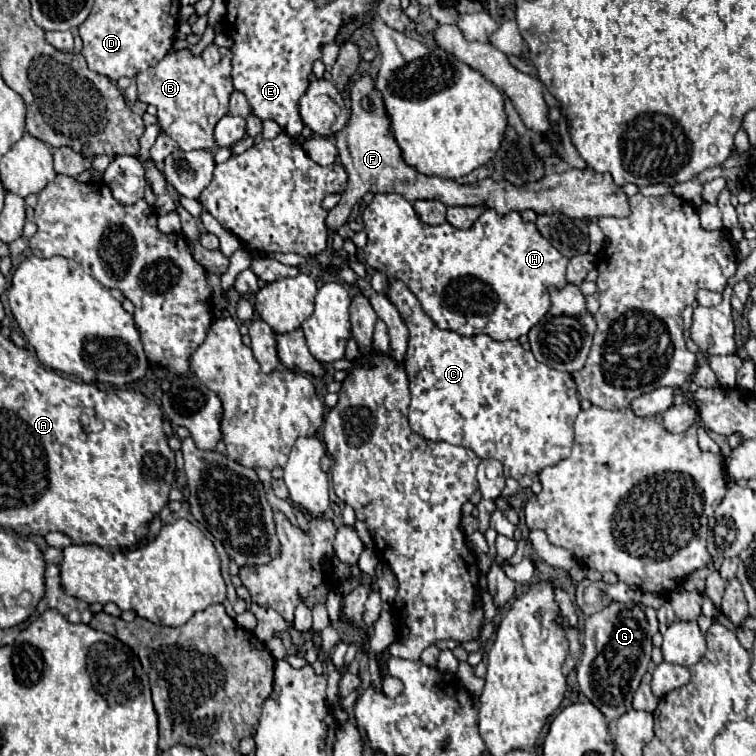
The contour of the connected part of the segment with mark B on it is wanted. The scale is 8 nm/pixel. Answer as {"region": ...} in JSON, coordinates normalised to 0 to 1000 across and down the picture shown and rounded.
{"region":[[[276,58],[266,71],[242,63],[224,69],[213,82],[179,101],[184,132],[208,143],[208,156],[239,198],[282,198],[284,164],[303,148],[303,127],[311,119],[306,108],[306,66]]]}

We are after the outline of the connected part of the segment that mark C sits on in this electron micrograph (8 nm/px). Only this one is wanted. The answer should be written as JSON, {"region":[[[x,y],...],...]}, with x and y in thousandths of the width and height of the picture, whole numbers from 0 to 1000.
{"region":[[[528,370],[517,373],[517,386],[515,386],[515,397],[525,405],[525,410],[530,413],[538,434],[541,434],[541,460],[538,460],[538,471],[536,471],[536,487],[541,495],[541,516],[544,516],[544,534],[541,534],[541,558],[546,571],[552,571],[554,577],[573,582],[573,585],[591,585],[591,587],[604,587],[612,593],[623,593],[634,606],[655,606],[665,614],[668,630],[676,632],[689,632],[689,630],[705,630],[713,627],[718,619],[724,616],[734,616],[737,611],[742,611],[745,606],[750,606],[755,601],[755,590],[758,590],[758,558],[763,553],[763,548],[769,545],[766,537],[766,526],[763,526],[763,513],[761,513],[761,503],[753,492],[742,492],[734,487],[726,487],[724,481],[716,481],[705,474],[702,466],[692,463],[689,455],[684,450],[649,450],[647,444],[636,442],[636,444],[607,444],[604,439],[597,437],[581,437],[573,423],[567,423],[567,418],[562,418],[554,397],[546,392],[546,386],[541,386],[541,381],[536,376],[530,376]]]}

